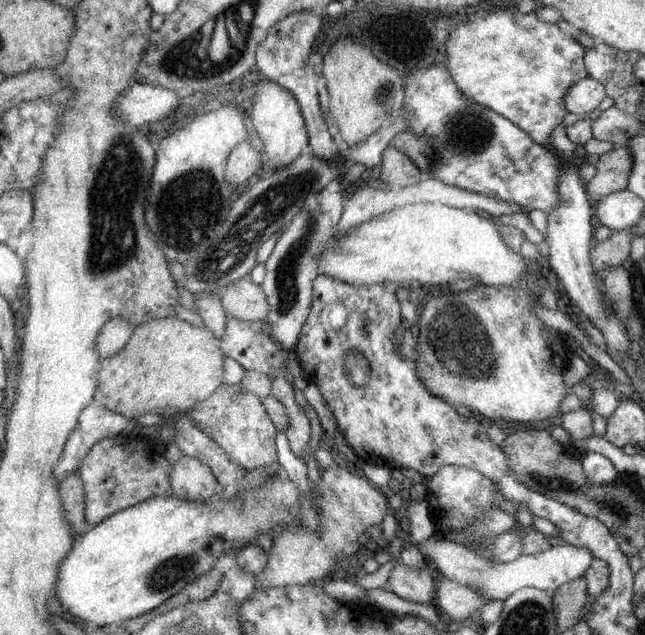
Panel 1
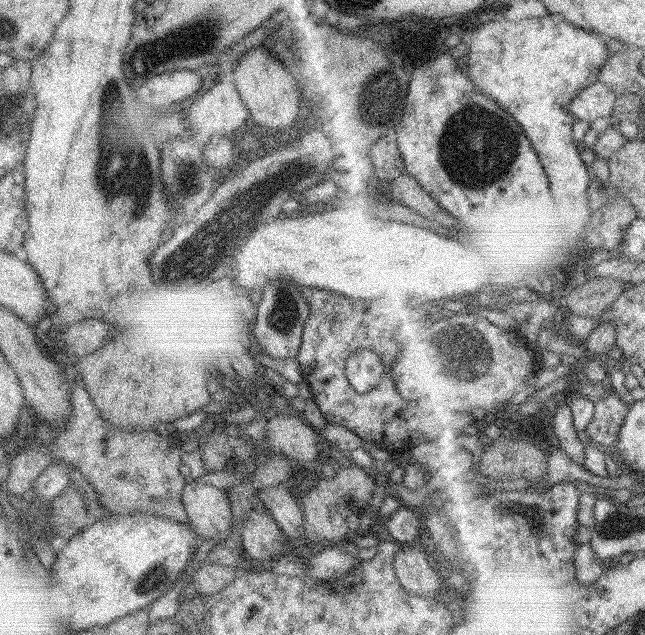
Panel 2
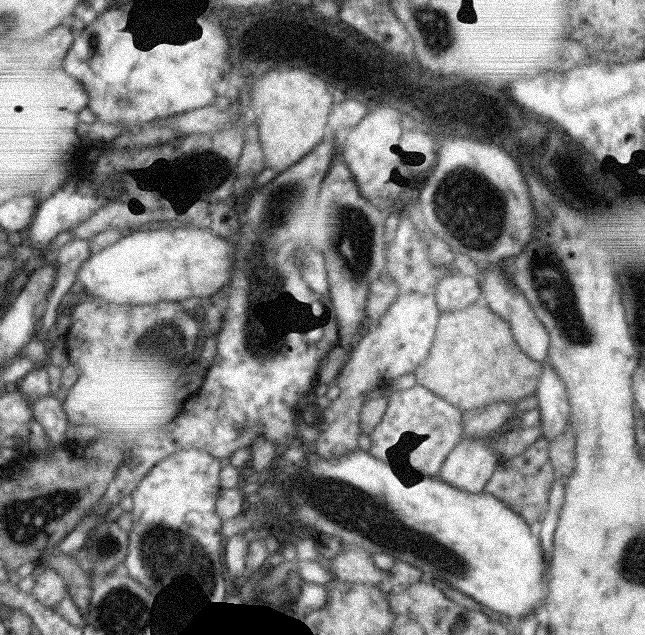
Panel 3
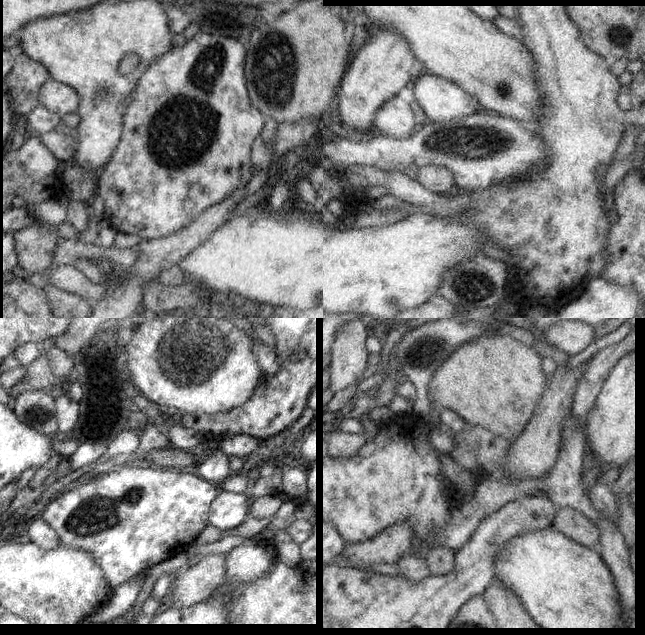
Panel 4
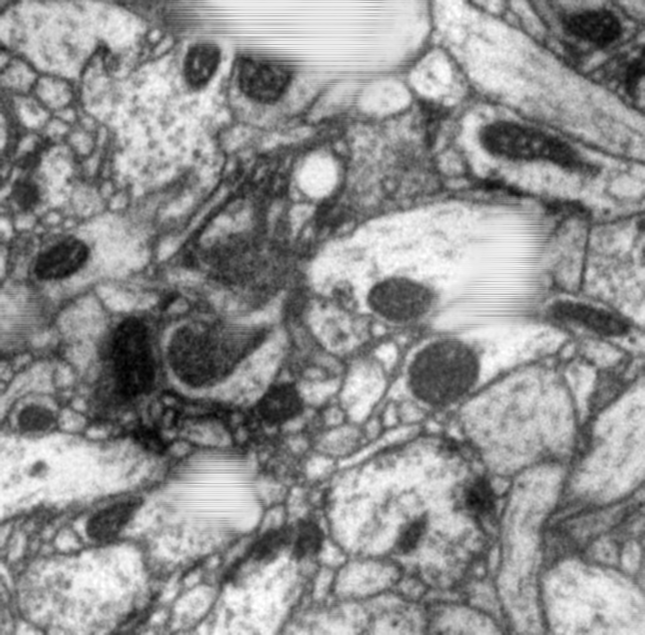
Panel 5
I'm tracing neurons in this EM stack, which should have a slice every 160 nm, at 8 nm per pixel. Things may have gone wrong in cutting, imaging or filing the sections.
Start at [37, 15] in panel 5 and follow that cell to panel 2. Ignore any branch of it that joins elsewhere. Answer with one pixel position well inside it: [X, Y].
[532, 68]

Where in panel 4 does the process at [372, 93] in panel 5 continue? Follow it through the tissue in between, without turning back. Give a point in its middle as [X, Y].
[397, 119]

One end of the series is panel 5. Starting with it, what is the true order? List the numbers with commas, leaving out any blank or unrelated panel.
5, 4, 2, 1, 3

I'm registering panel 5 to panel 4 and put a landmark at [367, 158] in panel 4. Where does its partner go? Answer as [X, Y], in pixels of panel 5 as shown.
[368, 148]

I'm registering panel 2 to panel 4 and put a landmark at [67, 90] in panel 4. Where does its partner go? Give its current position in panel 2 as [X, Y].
[586, 94]

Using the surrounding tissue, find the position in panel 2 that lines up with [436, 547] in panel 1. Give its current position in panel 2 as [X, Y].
[428, 533]

